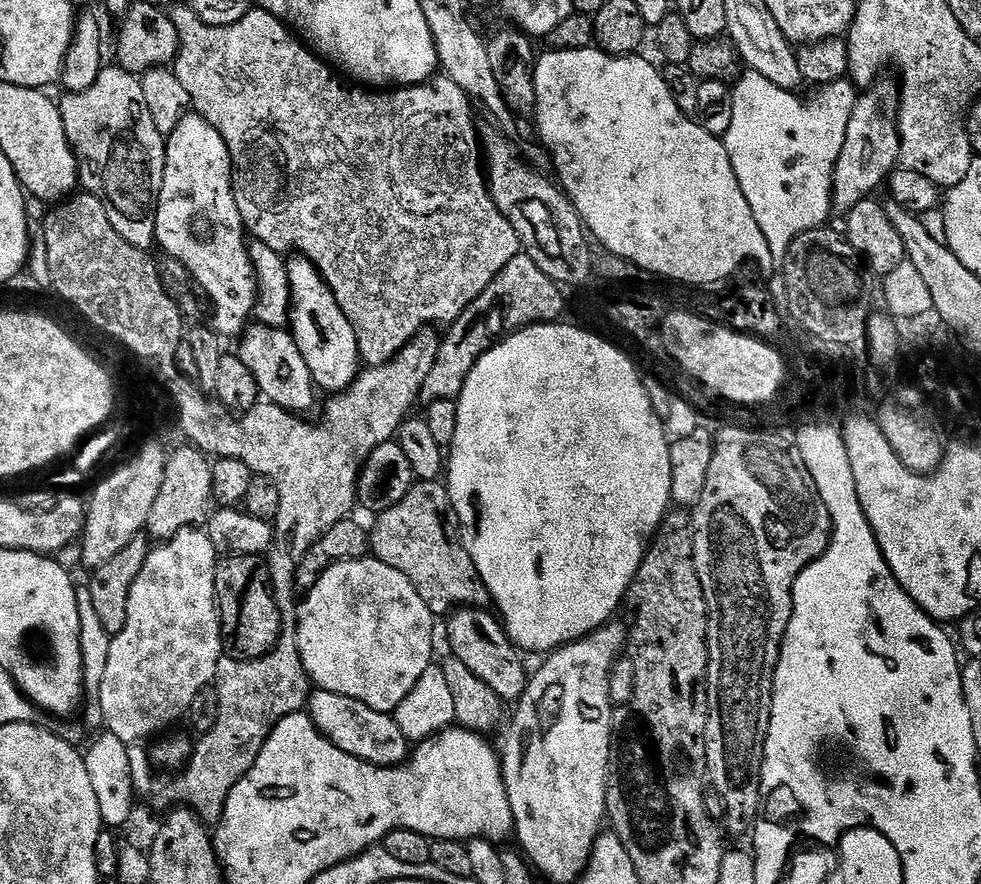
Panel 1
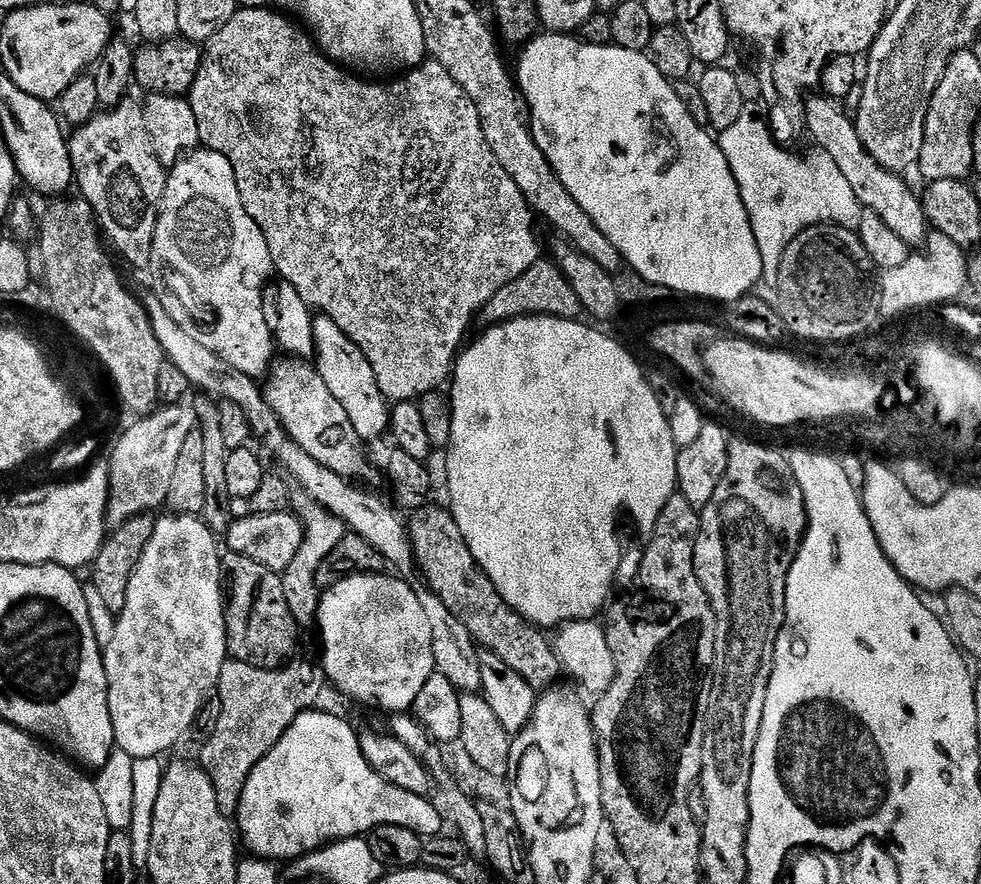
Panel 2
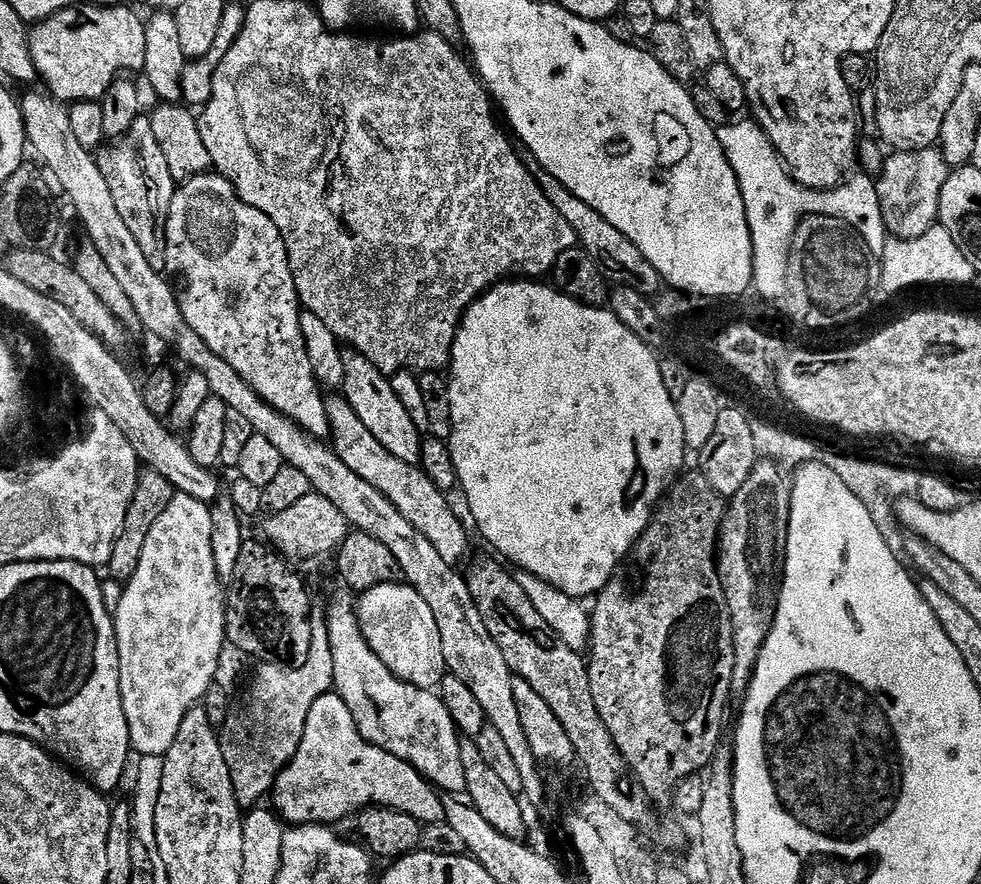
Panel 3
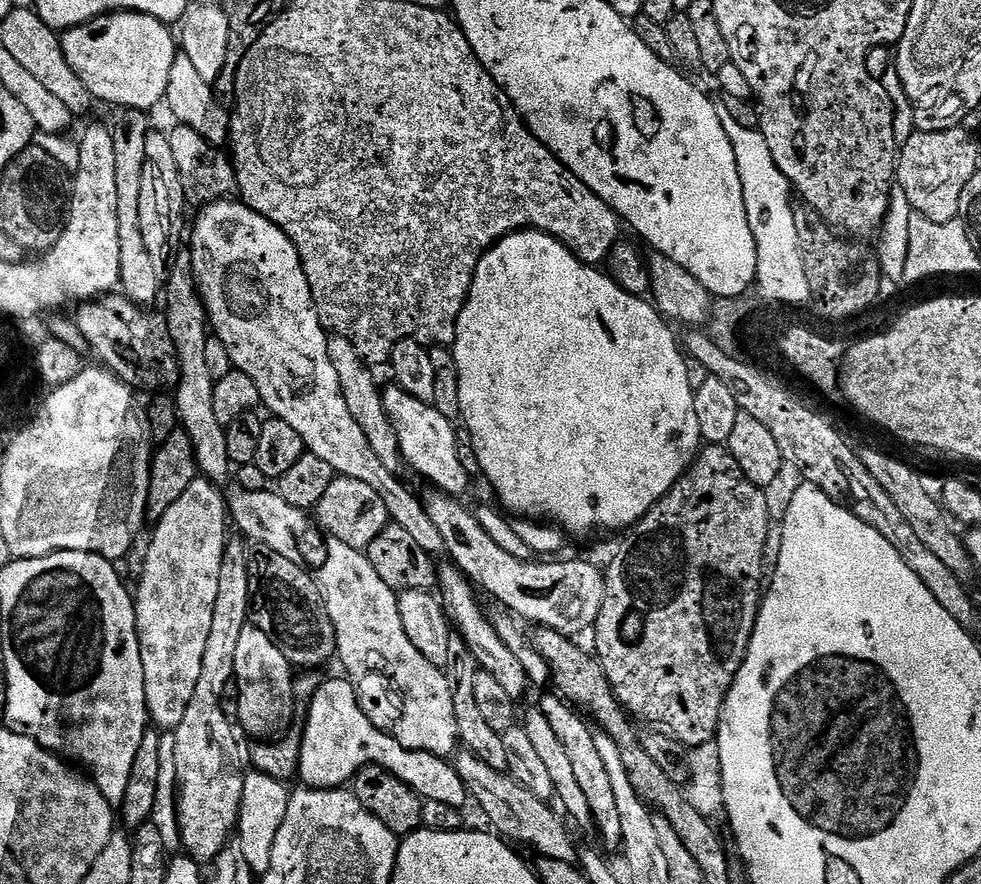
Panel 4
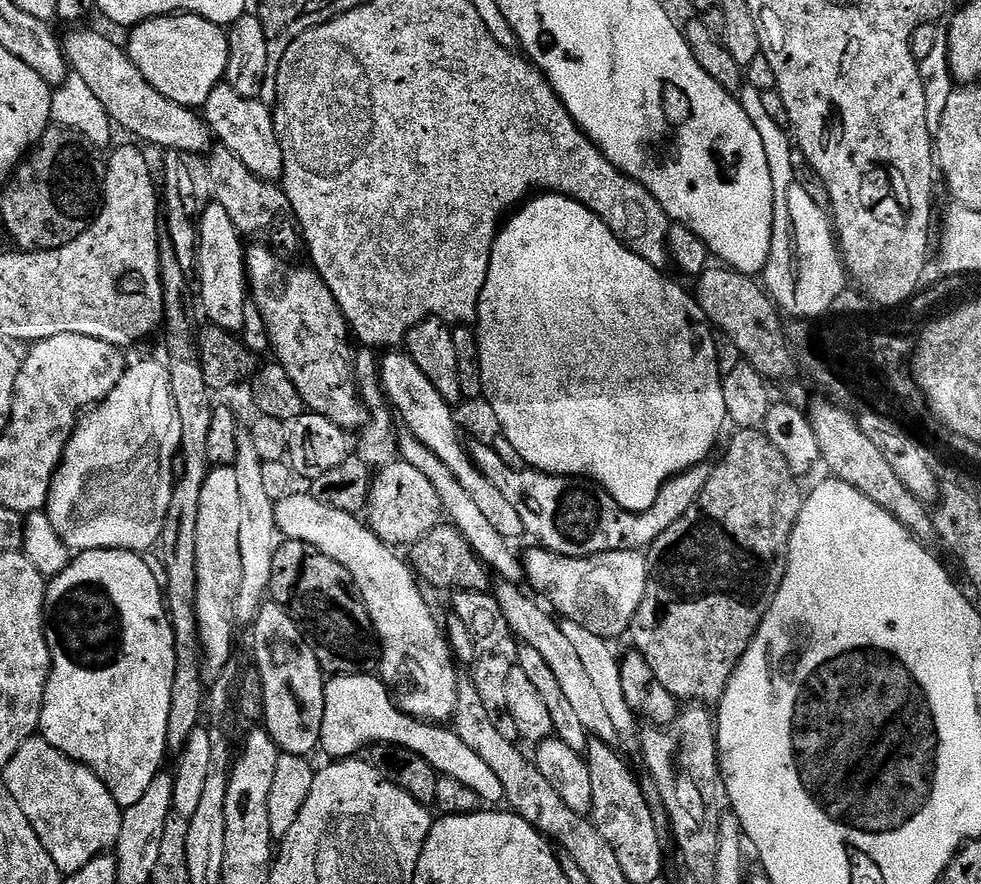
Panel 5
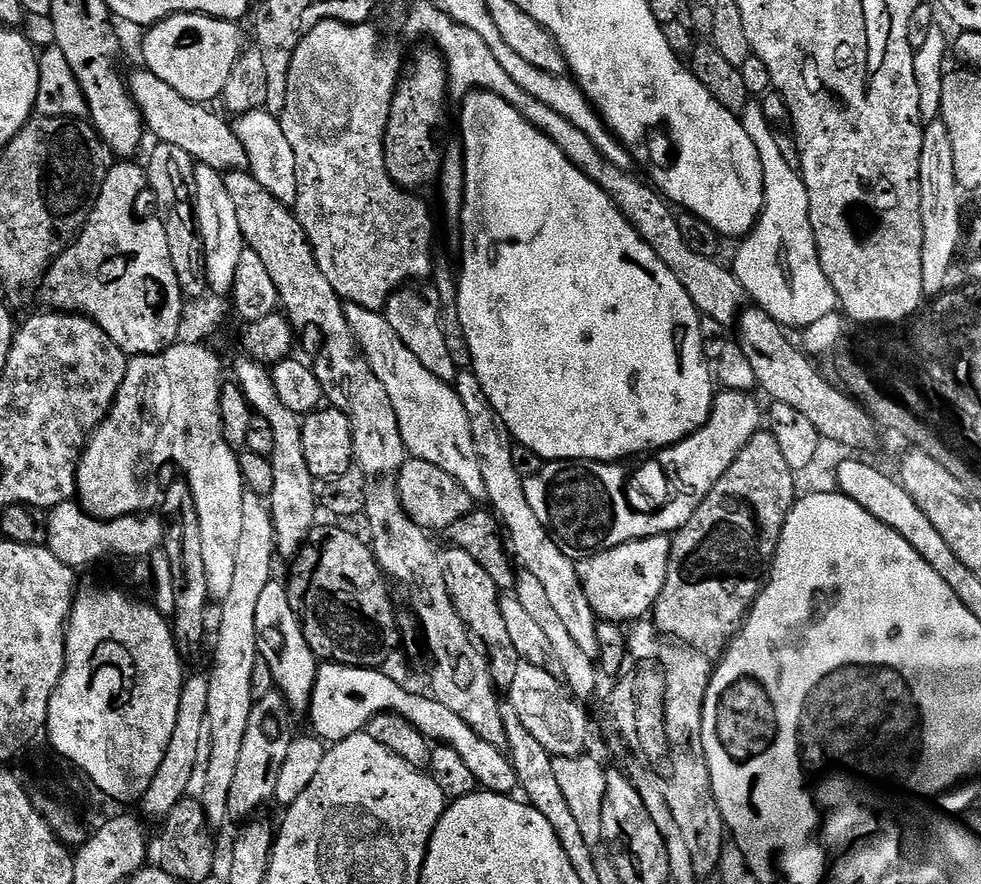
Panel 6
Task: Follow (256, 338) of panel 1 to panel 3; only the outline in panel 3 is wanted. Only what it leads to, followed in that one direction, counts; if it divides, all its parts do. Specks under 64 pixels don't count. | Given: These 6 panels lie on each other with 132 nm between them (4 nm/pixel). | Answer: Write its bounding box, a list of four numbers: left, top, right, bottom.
[324,395,468,565]

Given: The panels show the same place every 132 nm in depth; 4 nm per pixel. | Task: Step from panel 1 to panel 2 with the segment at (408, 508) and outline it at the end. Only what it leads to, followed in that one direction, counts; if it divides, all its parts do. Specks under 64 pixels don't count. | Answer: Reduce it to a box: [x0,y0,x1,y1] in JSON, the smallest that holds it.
[410,503,562,690]

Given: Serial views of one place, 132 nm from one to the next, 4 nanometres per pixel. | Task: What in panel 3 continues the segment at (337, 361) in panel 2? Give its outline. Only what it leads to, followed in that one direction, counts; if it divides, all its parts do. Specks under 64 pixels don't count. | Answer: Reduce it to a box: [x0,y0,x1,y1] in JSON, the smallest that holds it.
[342,351,422,465]

